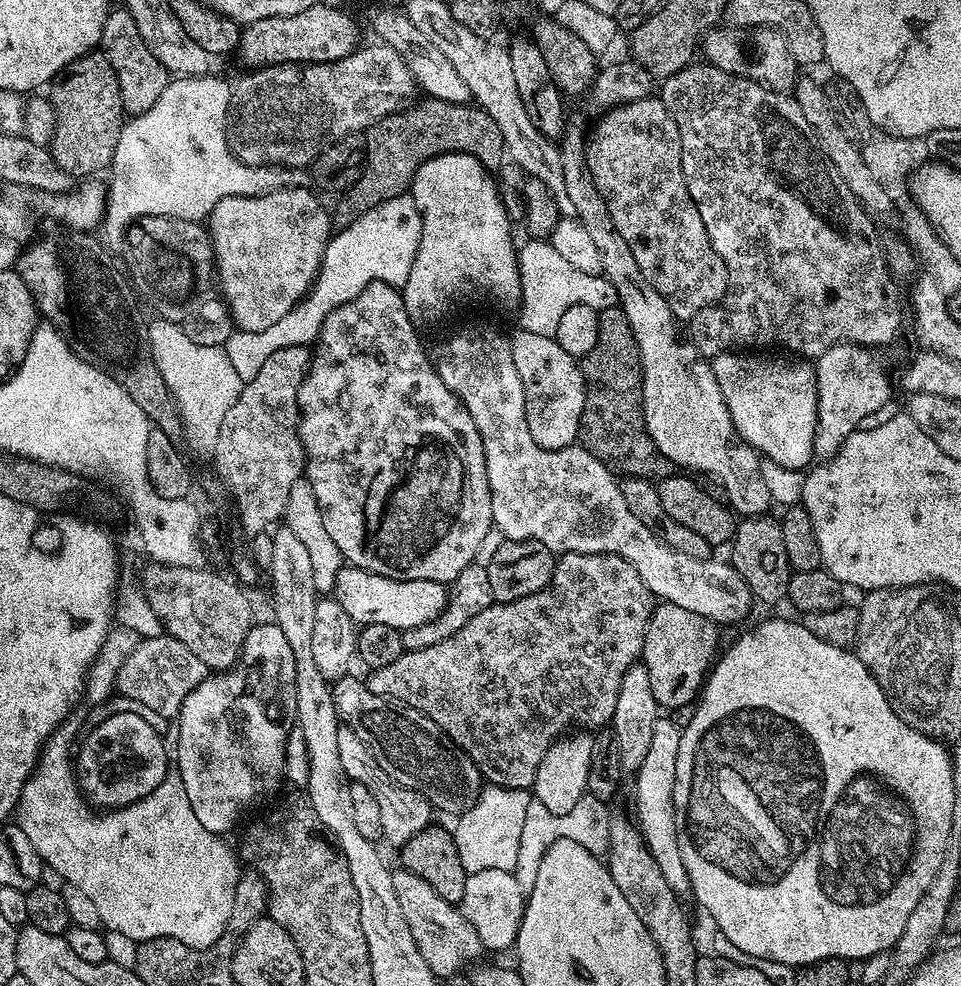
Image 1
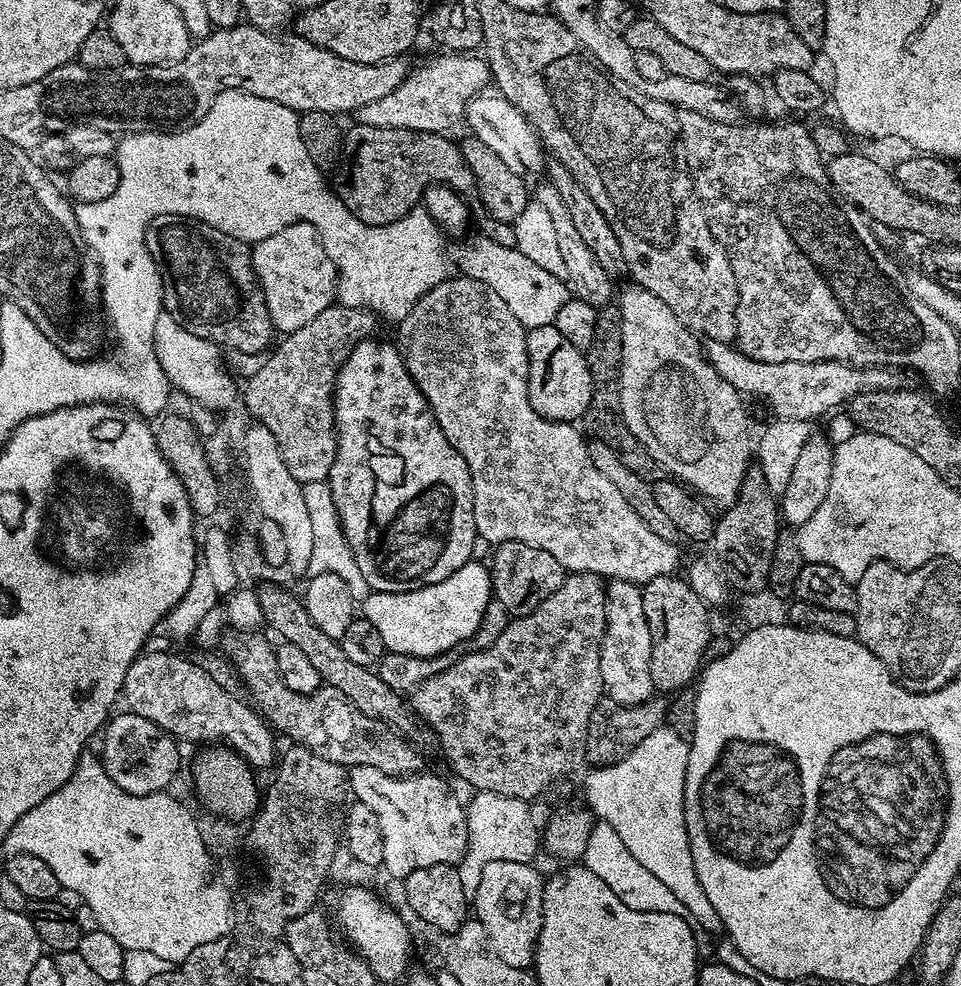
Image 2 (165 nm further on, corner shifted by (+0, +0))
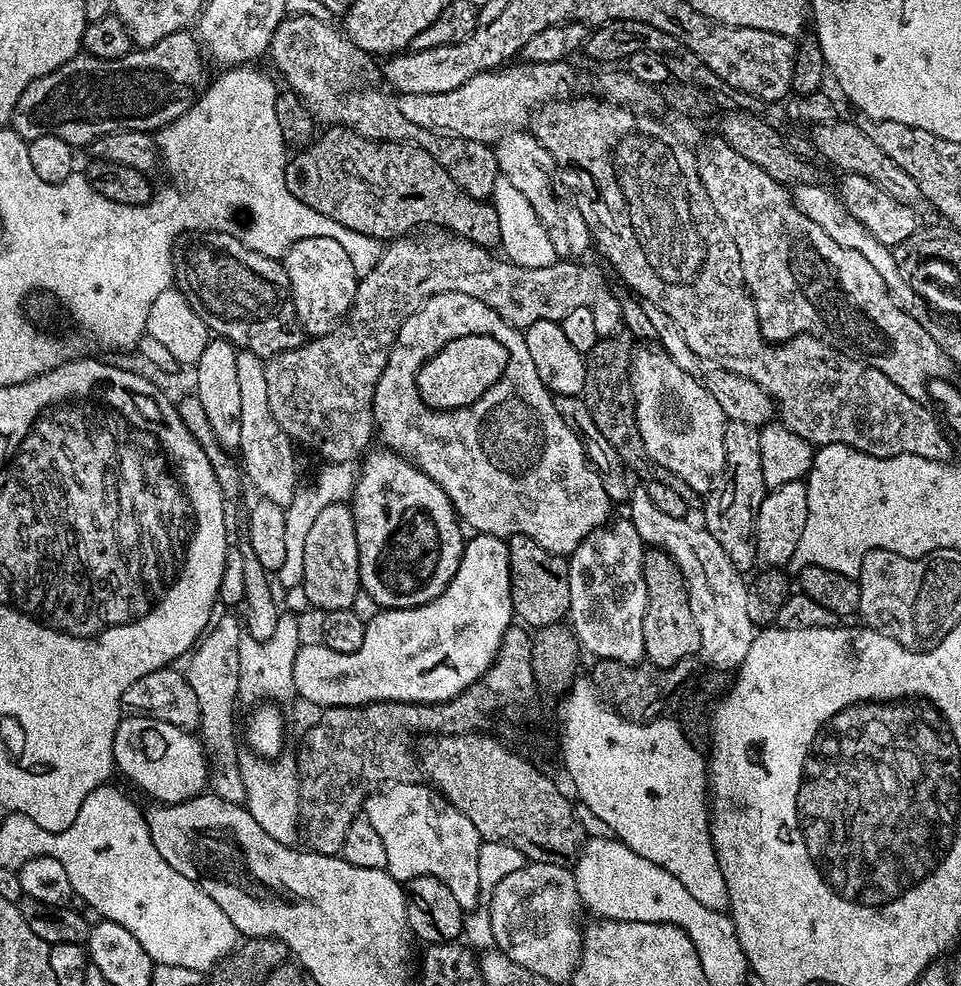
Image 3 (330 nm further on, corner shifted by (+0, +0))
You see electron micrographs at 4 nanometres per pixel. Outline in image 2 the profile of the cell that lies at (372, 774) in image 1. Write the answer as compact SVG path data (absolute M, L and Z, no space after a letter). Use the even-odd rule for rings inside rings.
M354 766L347 773L347 787L355 799L366 802L374 814L378 814L378 826L382 830L382 865L396 879L403 882L414 870L422 870L422 866L438 866L439 864L459 865L460 859L468 845L468 825L466 808L454 793L448 789L444 780L436 776L419 777L420 780L420 812L416 812L416 779L411 776L391 776L382 770L374 770L374 766Z

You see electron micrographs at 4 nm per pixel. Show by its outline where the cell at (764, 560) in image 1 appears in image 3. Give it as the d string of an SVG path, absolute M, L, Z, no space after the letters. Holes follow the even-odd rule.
M728 420L724 425L726 458L722 479L718 486L707 493L704 504L703 527L714 534L718 546L726 550L726 558L734 566L747 570L756 559L756 512L762 506L766 495L762 478L762 446L760 445L760 428L754 424Z

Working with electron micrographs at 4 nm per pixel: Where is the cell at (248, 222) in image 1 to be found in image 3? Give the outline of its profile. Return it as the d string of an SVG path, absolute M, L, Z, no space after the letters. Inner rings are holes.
M302 238L288 247L287 252L282 257L282 263L290 278L292 301L301 328L309 337L321 336L335 330L336 325L352 309L354 294L356 293L358 273L354 270L354 262L350 262L350 254L346 254L346 250L342 250L342 245L334 242L334 238Z

